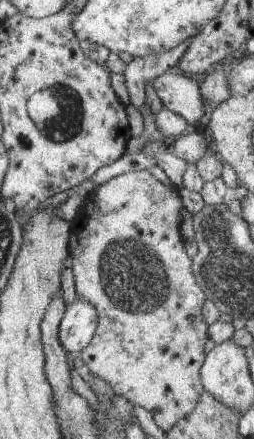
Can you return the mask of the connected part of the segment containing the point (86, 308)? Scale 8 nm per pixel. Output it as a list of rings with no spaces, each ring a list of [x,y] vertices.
[[[77,297],[75,302],[67,304],[65,314],[58,326],[58,337],[61,346],[70,358],[75,357],[89,346],[97,325],[97,311],[89,302]]]

